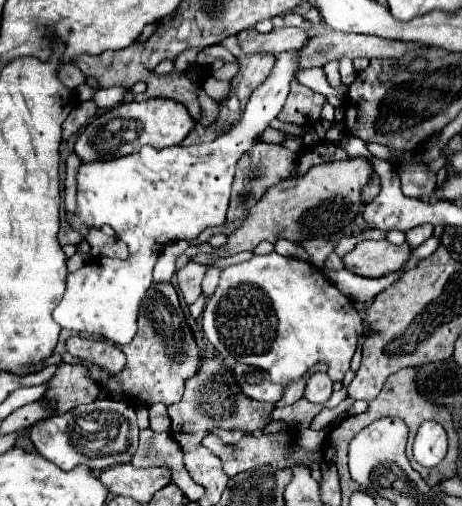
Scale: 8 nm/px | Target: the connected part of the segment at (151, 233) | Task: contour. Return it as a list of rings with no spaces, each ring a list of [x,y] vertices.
[[[300,51],[280,53],[270,77],[254,89],[242,121],[210,143],[164,149],[144,145],[138,153],[126,157],[80,165],[76,173],[78,209],[76,213],[66,213],[68,227],[86,237],[90,229],[110,225],[128,245],[130,259],[92,259],[86,267],[68,275],[66,293],[52,313],[60,327],[100,335],[116,345],[126,345],[134,339],[138,307],[152,283],[154,253],[170,241],[194,241],[204,229],[224,223],[234,167],[280,113],[290,93],[290,83],[298,73],[298,59]]]

